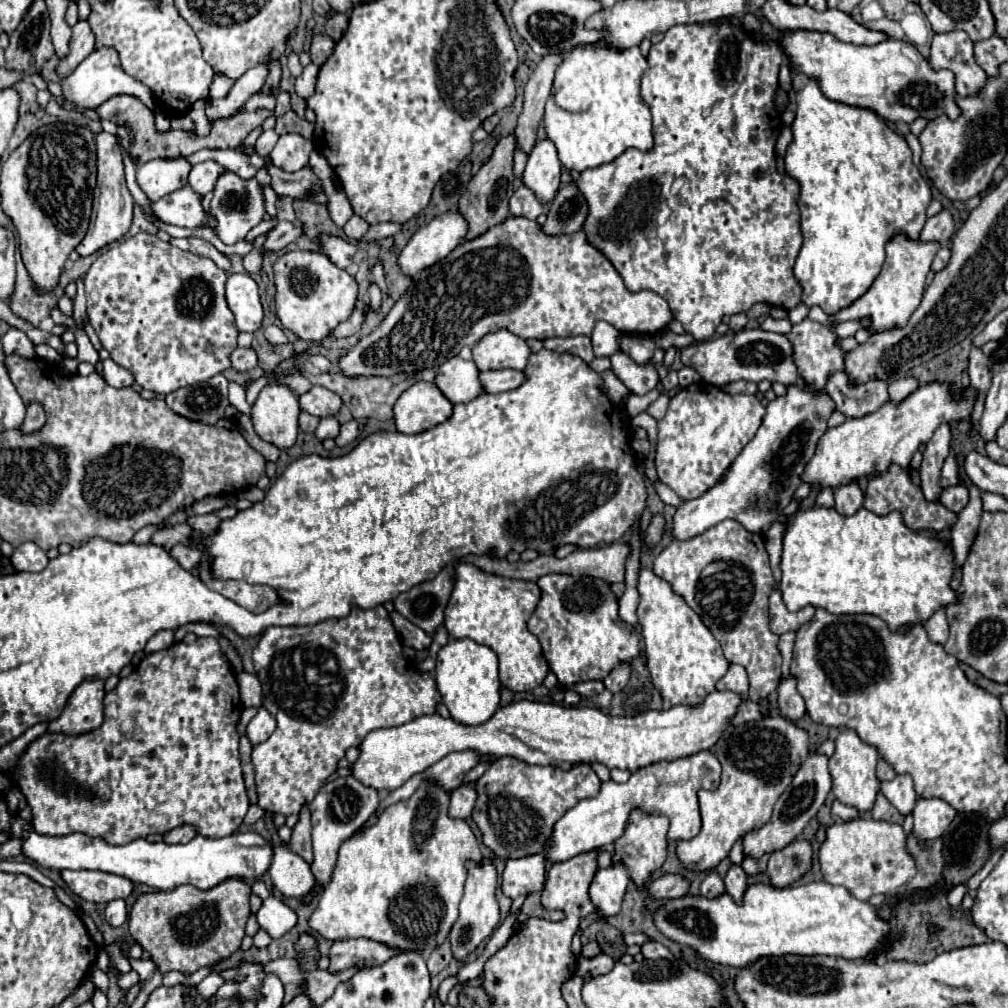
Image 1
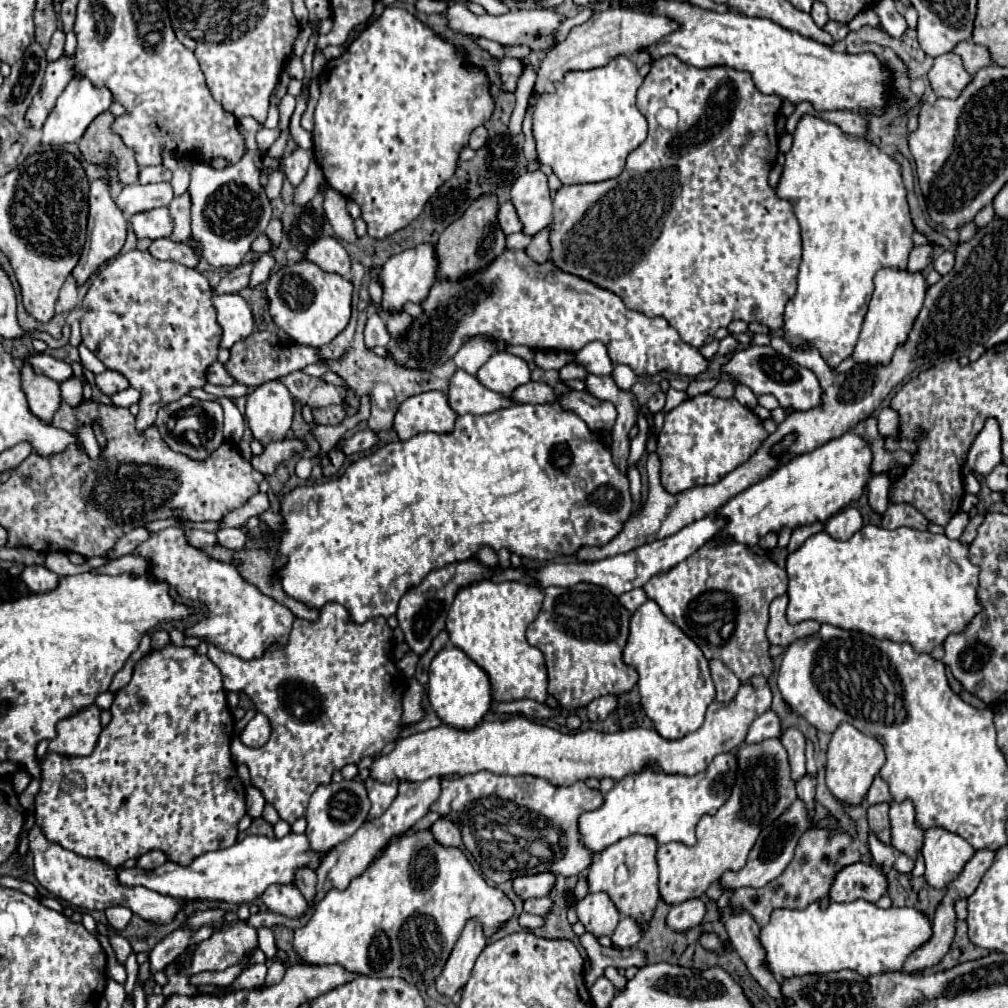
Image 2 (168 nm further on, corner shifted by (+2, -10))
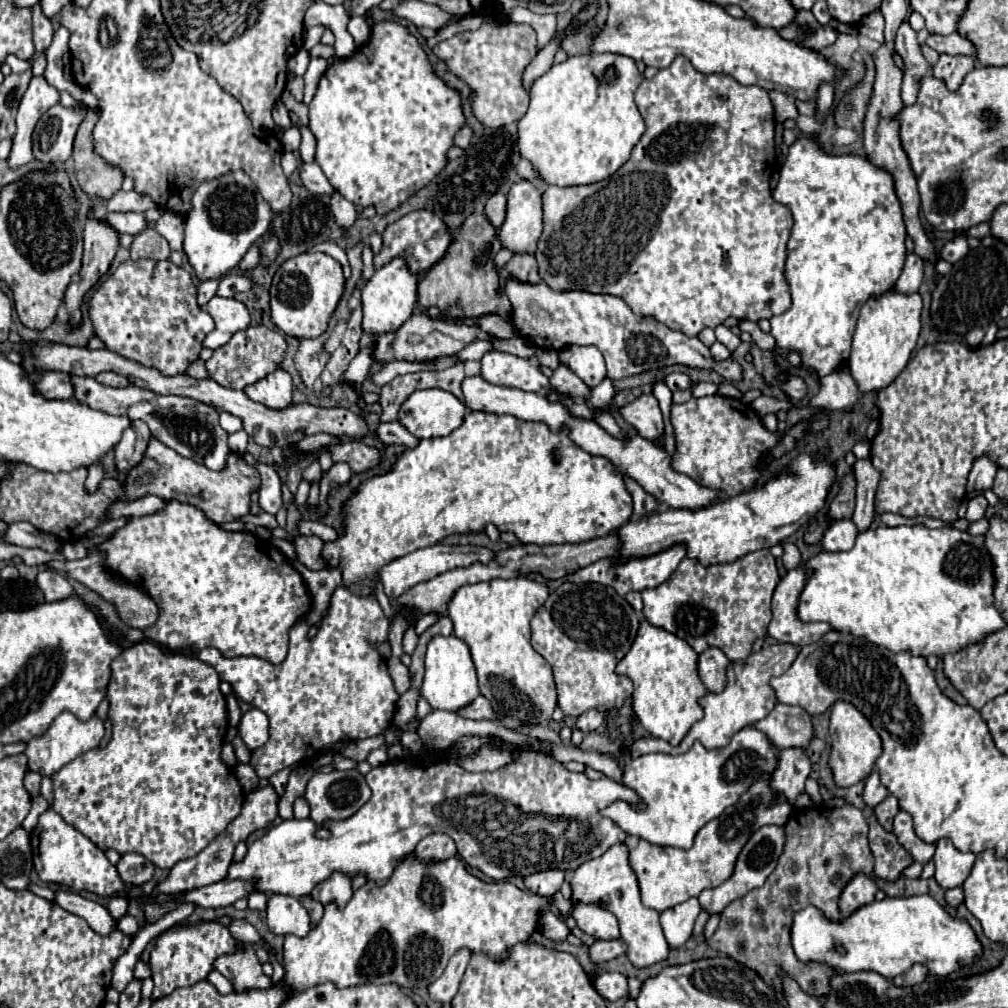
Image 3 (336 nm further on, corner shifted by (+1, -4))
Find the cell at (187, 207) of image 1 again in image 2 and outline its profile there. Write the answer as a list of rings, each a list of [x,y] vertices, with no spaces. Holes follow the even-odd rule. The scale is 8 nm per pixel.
[[[157,208],[157,210],[149,210],[145,214],[135,214],[129,220],[129,228],[135,232],[137,238],[167,238],[169,236],[169,226],[173,226],[169,222],[169,210],[167,208]]]

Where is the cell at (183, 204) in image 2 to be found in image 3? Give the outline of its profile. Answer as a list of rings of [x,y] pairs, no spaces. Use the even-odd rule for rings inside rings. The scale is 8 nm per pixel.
[[[164,212],[156,222],[156,230],[170,242],[172,250],[182,250],[184,228],[186,228],[186,224],[184,224],[182,216],[174,216],[170,212]]]

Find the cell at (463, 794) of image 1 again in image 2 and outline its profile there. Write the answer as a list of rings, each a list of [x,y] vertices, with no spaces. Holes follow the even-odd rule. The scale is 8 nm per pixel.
[[[437,820],[431,826],[431,834],[433,838],[441,844],[441,846],[453,846],[453,848],[461,848],[461,834],[457,830],[457,826],[453,822],[445,822],[445,820]]]

